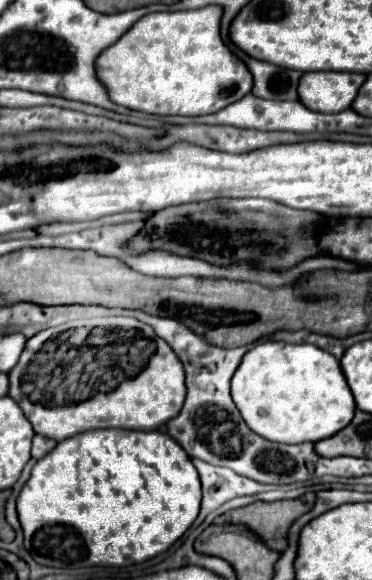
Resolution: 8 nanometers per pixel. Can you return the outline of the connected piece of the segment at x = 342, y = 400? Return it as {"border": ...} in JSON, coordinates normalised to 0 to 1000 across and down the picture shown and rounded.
{"border":[[[702,590],[675,600],[621,652],[621,683],[664,734],[755,766],[858,762],[922,741],[949,714],[954,693],[917,641],[911,621],[836,593]]]}

